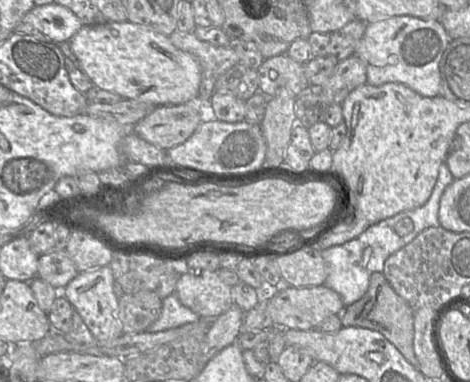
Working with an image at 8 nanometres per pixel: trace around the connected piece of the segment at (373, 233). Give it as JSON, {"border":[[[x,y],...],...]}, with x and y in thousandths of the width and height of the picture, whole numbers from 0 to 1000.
{"border":[[[947,424],[934,437],[932,466],[911,526],[889,545],[851,555],[783,594],[762,620],[728,641],[685,654],[683,665],[698,702],[691,749],[715,762],[736,801],[751,796],[781,764],[785,733],[796,712],[813,712],[821,678],[877,634],[891,610],[913,594],[936,592],[934,537],[947,492],[966,466]]]}

